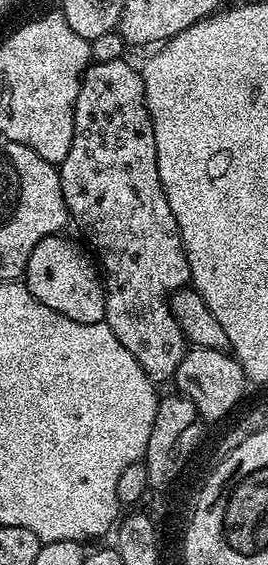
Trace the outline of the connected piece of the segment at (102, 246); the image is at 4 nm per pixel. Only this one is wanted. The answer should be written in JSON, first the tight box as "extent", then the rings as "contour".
{"extent":[58,58,191,381],"contour":[[[120,58],[100,64],[92,62],[79,81],[73,142],[69,154],[65,154],[63,163],[58,165],[61,194],[65,198],[68,217],[87,235],[86,243],[93,252],[95,247],[94,255],[101,265],[107,293],[106,324],[144,368],[149,379],[170,381],[183,357],[185,341],[181,326],[177,326],[173,318],[169,301],[178,288],[191,284],[191,267],[177,218],[173,218],[173,210],[169,210],[169,198],[161,186],[157,170],[157,146],[145,99],[143,74],[138,67],[125,61]]]}

